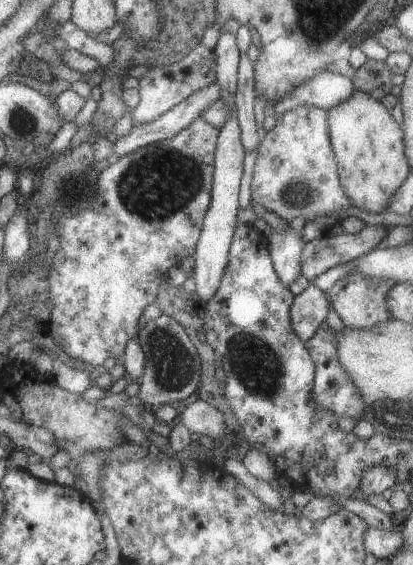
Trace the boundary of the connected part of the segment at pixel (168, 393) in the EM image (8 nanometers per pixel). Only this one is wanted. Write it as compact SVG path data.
M164 313L156 320L148 321L138 338L148 359L147 373L139 382L143 388L141 398L147 404L163 407L173 402L183 402L189 396L193 396L197 390L201 390L204 380L204 363L184 325Z

